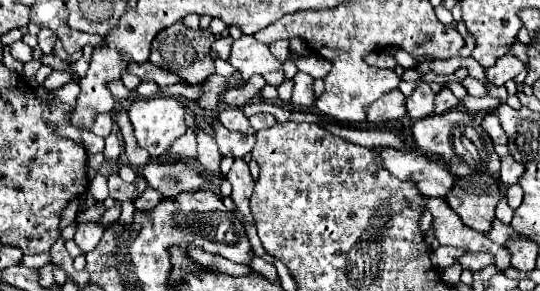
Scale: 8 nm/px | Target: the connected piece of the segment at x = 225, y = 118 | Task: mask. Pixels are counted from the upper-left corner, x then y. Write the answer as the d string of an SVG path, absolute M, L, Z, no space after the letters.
M227 108L219 114L219 122L229 128L229 130L237 130L237 132L243 132L243 134L253 134L255 130L251 128L247 116L239 110L239 108Z

